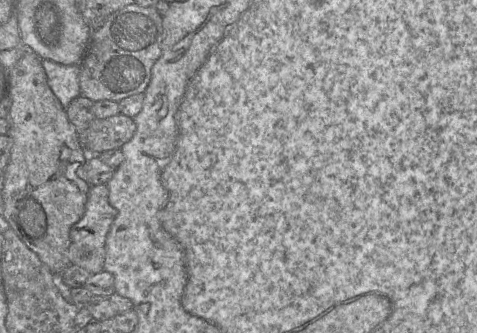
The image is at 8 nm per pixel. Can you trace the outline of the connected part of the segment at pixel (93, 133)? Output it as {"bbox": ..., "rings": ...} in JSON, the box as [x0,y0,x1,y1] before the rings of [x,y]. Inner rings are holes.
{"bbox":[79,114,136,155],"rings":[[[118,114],[105,119],[94,119],[84,131],[79,131],[79,140],[89,155],[120,149],[136,132],[133,118]]]}

